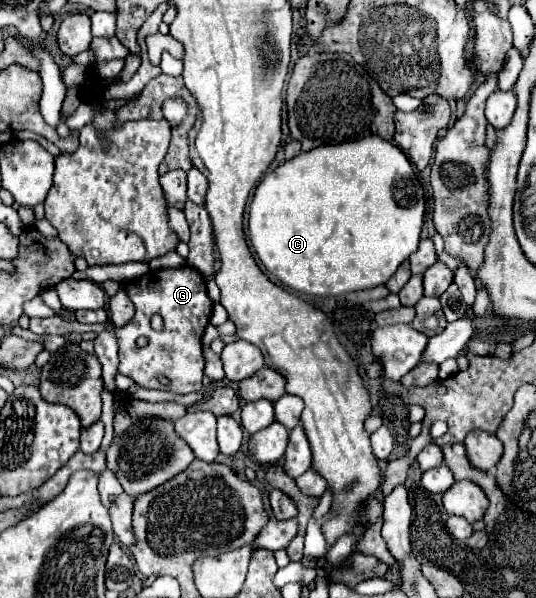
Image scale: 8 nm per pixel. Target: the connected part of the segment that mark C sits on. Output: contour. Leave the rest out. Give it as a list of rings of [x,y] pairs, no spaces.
[[[367,136],[361,140],[353,140],[353,142],[325,144],[325,146],[313,148],[309,152],[301,152],[293,160],[277,166],[273,172],[265,174],[253,194],[251,208],[249,208],[249,240],[251,240],[259,260],[267,268],[267,272],[271,276],[275,276],[277,280],[281,280],[285,286],[289,286],[297,292],[313,294],[313,296],[339,296],[345,292],[365,290],[365,288],[375,288],[379,284],[385,284],[395,274],[397,266],[417,250],[419,232],[423,226],[423,214],[425,214],[423,188],[417,180],[417,174],[415,174],[411,162],[407,160],[407,156],[397,146],[393,146],[389,140],[383,140],[379,136]]]

